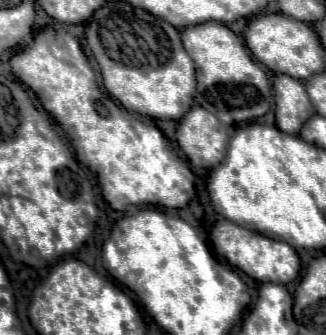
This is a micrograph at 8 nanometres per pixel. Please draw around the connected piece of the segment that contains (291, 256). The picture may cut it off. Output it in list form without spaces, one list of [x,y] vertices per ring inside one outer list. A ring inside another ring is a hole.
[[[228,219],[216,221],[216,225],[210,231],[210,241],[212,241],[212,247],[218,255],[226,257],[230,265],[242,269],[246,275],[250,275],[252,279],[256,279],[260,283],[270,281],[270,283],[286,285],[300,271],[300,259],[298,259],[298,253],[294,251],[294,247],[290,247],[284,241],[276,241],[276,239],[264,237],[256,231],[250,231],[246,227],[240,227]]]

